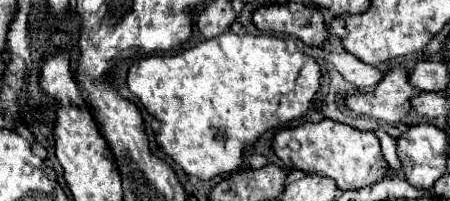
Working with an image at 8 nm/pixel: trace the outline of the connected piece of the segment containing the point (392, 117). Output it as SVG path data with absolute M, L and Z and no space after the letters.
M402 65L390 69L372 93L346 95L344 103L356 115L368 115L386 123L400 123L410 109L410 97L420 91L408 83L408 71Z

